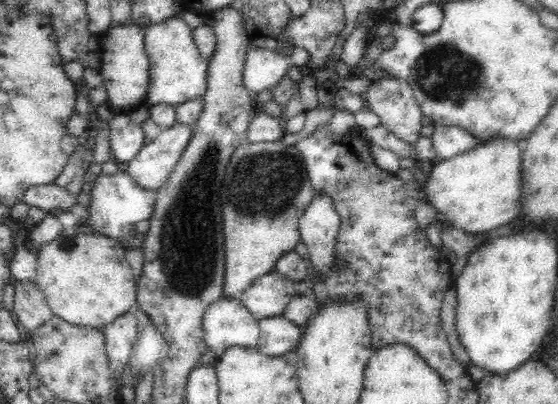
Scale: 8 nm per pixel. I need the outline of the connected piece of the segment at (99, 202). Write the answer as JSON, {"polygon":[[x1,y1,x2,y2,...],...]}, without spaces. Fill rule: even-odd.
{"polygon":[[118,171,112,174,100,172,90,183,90,197,87,205,88,215,80,224,88,226,92,231,122,243,125,239,136,238,139,233,136,231,136,224,140,220,148,220,153,213,157,191,146,190,140,186,128,173]]}

